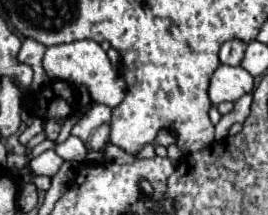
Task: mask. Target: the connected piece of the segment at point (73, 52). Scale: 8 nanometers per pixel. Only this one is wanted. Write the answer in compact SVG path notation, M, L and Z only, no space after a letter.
M82 39L82 41L72 41L72 43L48 47L46 55L44 55L44 71L54 79L64 79L64 81L70 81L74 85L88 87L88 91L92 95L92 101L104 103L110 109L118 107L124 99L126 83L124 83L122 75L118 75L112 69L112 63L106 57L106 51L92 39Z

